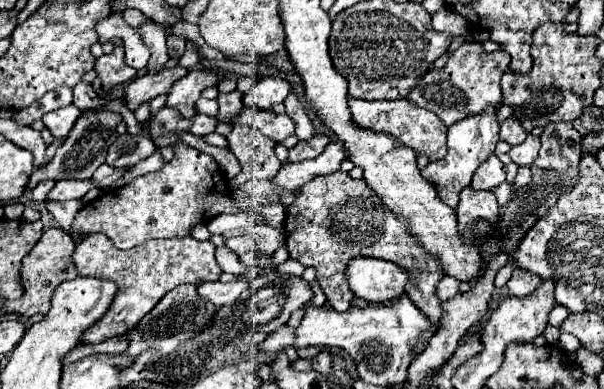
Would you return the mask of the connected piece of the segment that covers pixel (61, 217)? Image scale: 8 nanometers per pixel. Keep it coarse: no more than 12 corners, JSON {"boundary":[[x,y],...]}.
{"boundary":[[80,200],[48,202],[46,208],[62,226],[70,226]]}

